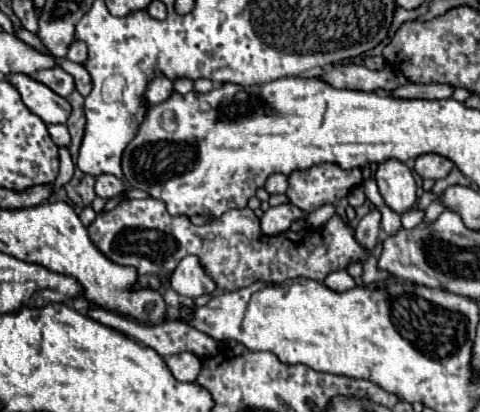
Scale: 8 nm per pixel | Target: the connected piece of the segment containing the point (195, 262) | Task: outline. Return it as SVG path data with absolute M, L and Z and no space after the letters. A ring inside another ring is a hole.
M186 255L178 263L178 267L174 269L174 273L170 277L170 285L176 293L192 297L192 299L196 299L204 293L212 293L216 289L216 283L204 271L204 265L200 263L200 259L194 255Z

